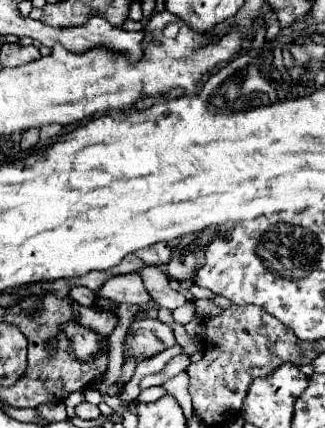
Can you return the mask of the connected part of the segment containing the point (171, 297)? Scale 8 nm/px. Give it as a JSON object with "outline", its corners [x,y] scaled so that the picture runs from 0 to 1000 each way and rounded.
{"outline":[[[440,624],[428,643],[446,661],[446,675],[489,708],[489,717],[514,717],[532,727],[569,708],[569,689],[526,675],[520,647],[495,624]]]}

